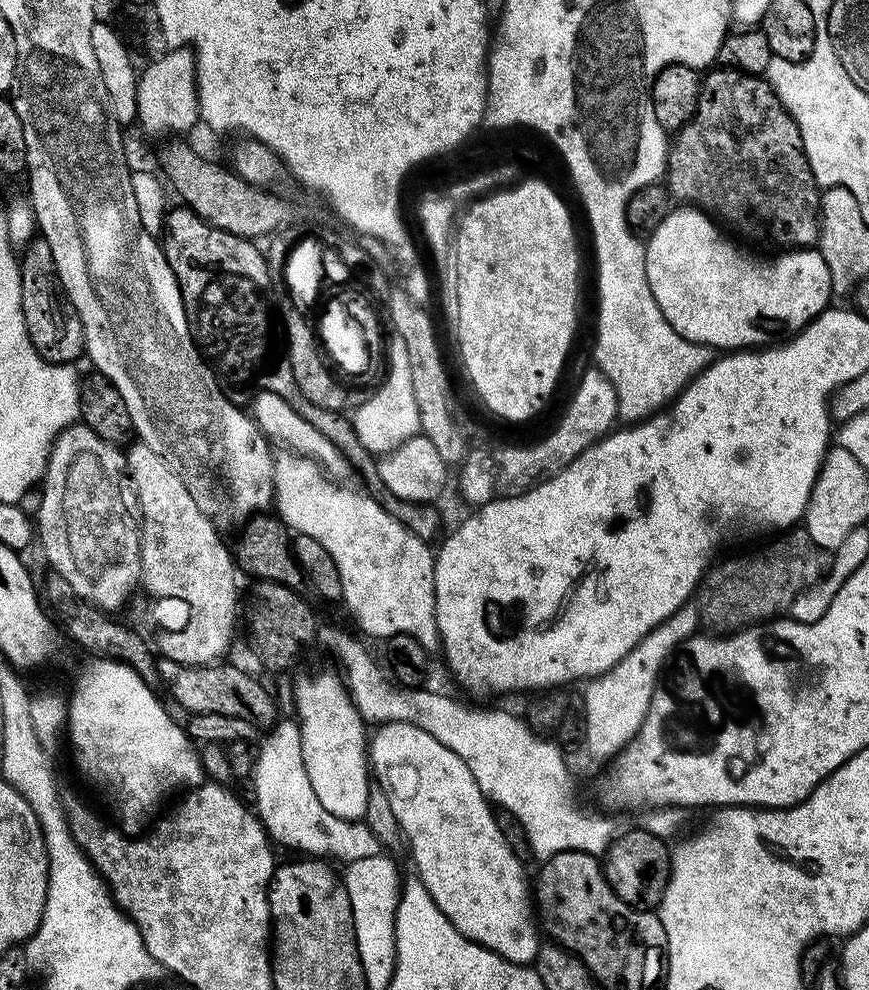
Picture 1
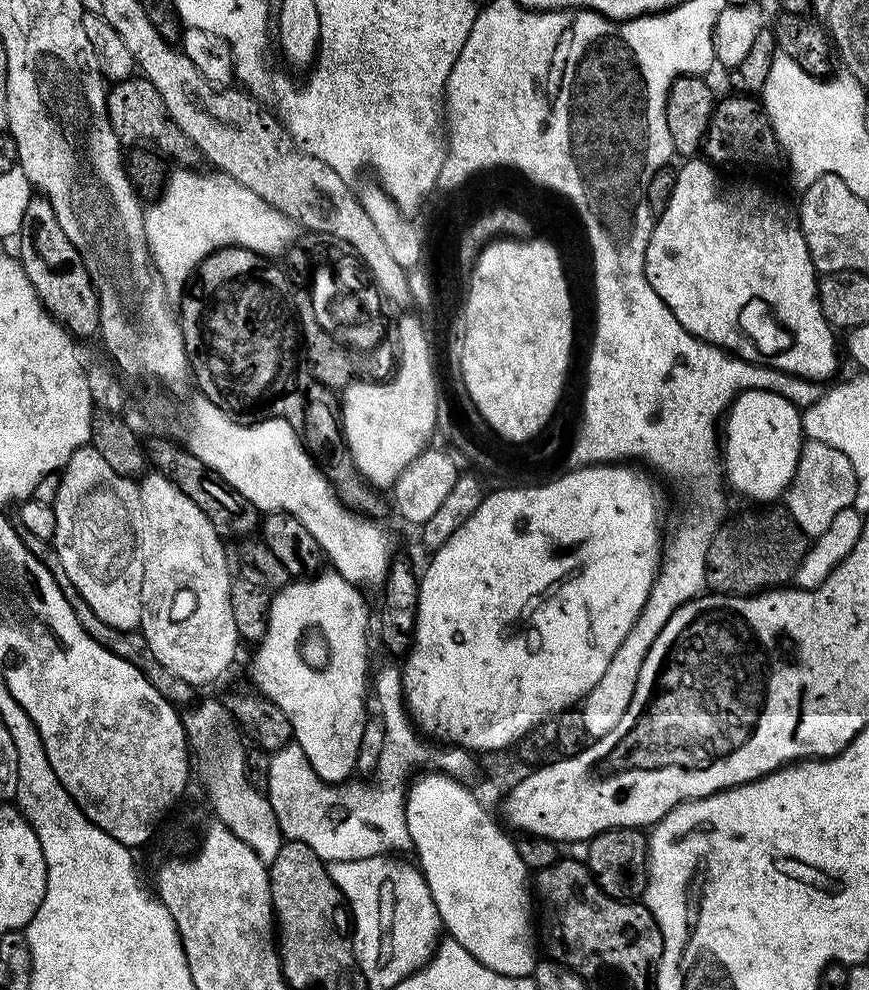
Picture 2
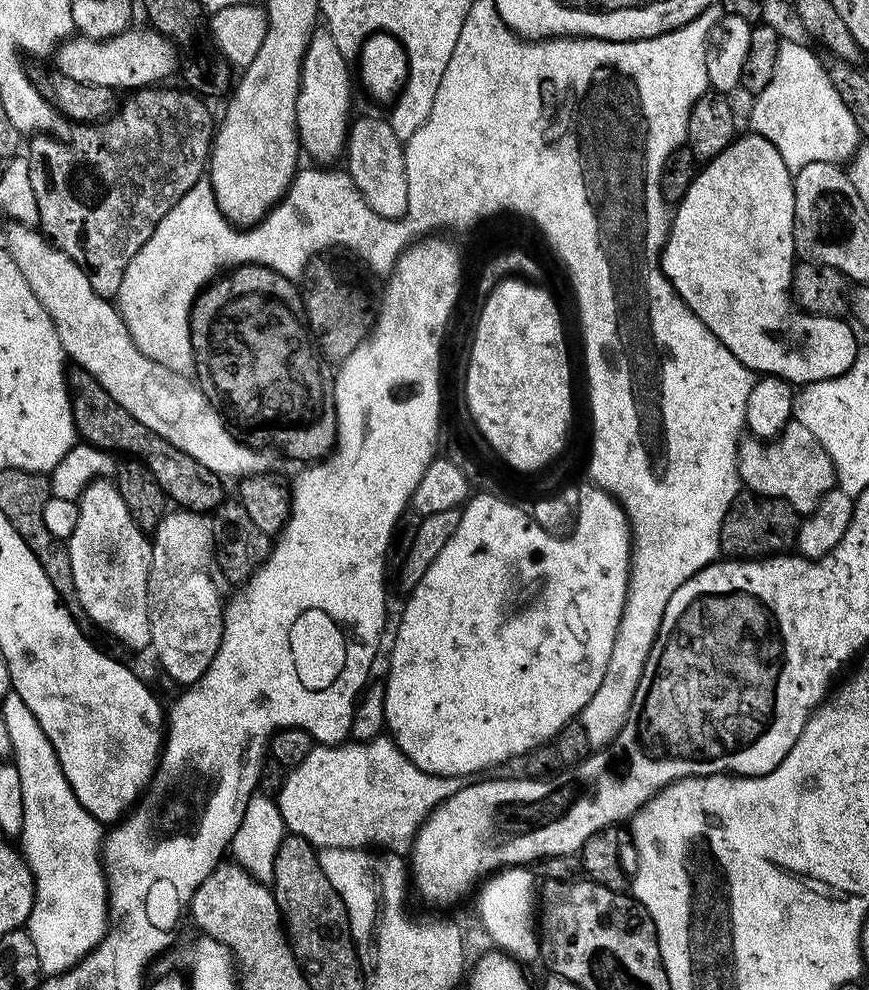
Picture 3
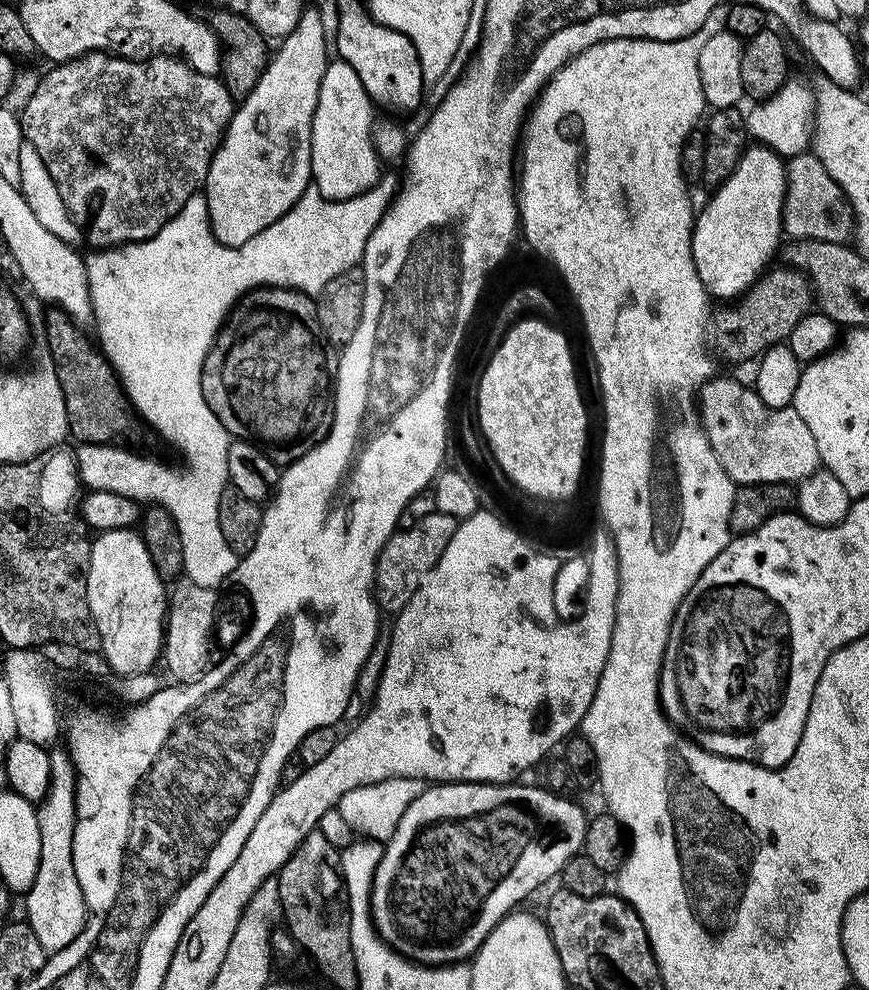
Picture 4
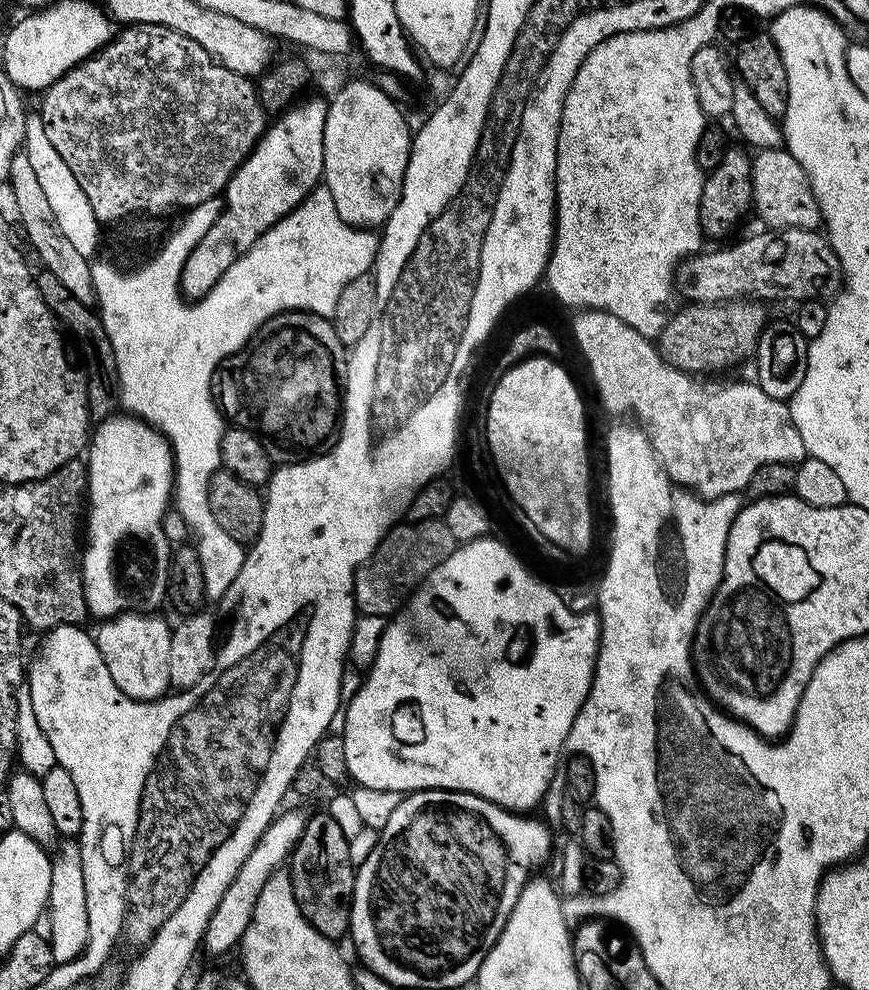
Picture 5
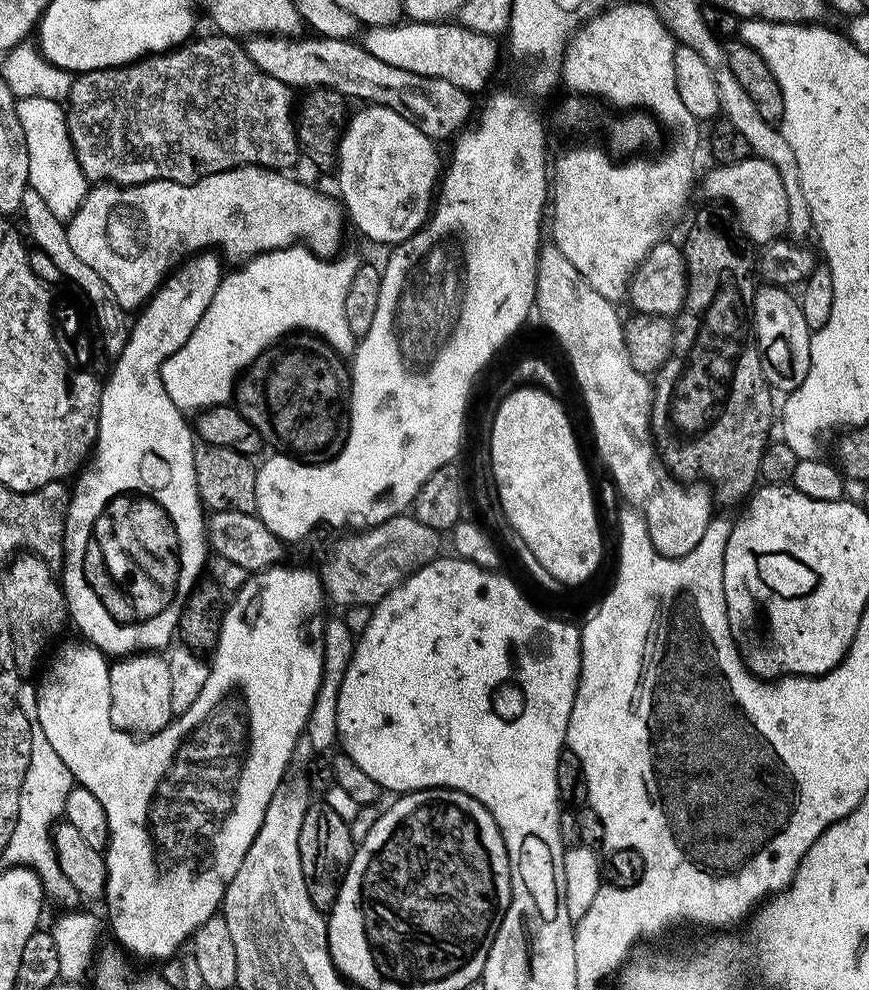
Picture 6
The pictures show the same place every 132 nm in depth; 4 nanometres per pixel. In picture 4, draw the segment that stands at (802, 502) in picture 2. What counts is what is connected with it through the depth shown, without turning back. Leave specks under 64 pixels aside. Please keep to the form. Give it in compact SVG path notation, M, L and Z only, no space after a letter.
M719 376L707 380L698 389L698 420L733 484L795 485L821 467L814 434L810 434L810 426L802 422L795 407L766 406L758 398L755 387L748 385L747 388L736 380Z

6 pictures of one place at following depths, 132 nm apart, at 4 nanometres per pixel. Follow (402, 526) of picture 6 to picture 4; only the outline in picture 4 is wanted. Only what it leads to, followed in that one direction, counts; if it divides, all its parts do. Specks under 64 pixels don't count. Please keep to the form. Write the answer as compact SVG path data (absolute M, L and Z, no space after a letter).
M435 511L414 522L414 526L393 532L376 559L374 595L381 613L398 613L406 606L406 602L410 602L410 598L414 598L414 590L418 590L422 578L430 574L438 558L442 558L442 550L450 546L450 538L454 538L457 523L455 516Z

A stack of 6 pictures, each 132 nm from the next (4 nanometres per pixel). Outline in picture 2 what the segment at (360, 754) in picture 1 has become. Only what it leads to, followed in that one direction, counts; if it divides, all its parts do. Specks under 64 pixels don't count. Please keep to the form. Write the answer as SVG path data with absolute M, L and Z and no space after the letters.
M324 570L311 578L296 578L284 585L282 591L272 599L272 605L268 611L268 629L264 637L255 645L256 653L252 656L252 680L255 691L261 696L270 698L274 706L282 706L282 714L290 718L292 738L294 743L302 746L314 774L322 778L326 784L345 783L356 772L356 759L358 758L358 746L362 742L362 730L370 719L368 708L364 705L364 695L370 692L370 668L368 672L368 604L364 601L365 593L357 585L346 582L342 574L334 570Z

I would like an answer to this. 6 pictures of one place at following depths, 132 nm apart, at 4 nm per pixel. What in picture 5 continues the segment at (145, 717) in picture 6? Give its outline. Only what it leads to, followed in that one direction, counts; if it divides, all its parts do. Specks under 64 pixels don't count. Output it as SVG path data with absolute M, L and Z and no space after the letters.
M140 610L121 612L118 616L105 619L101 623L104 625L94 632L102 662L106 670L110 670L110 678L114 678L114 686L118 686L118 690L131 700L158 700L170 688L172 628L156 615L160 614L145 614Z

